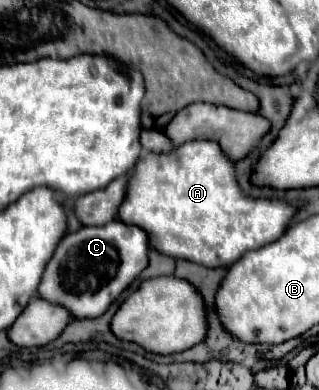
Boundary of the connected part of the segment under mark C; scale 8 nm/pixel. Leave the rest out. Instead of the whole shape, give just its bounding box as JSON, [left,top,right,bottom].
[38,219,150,317]

